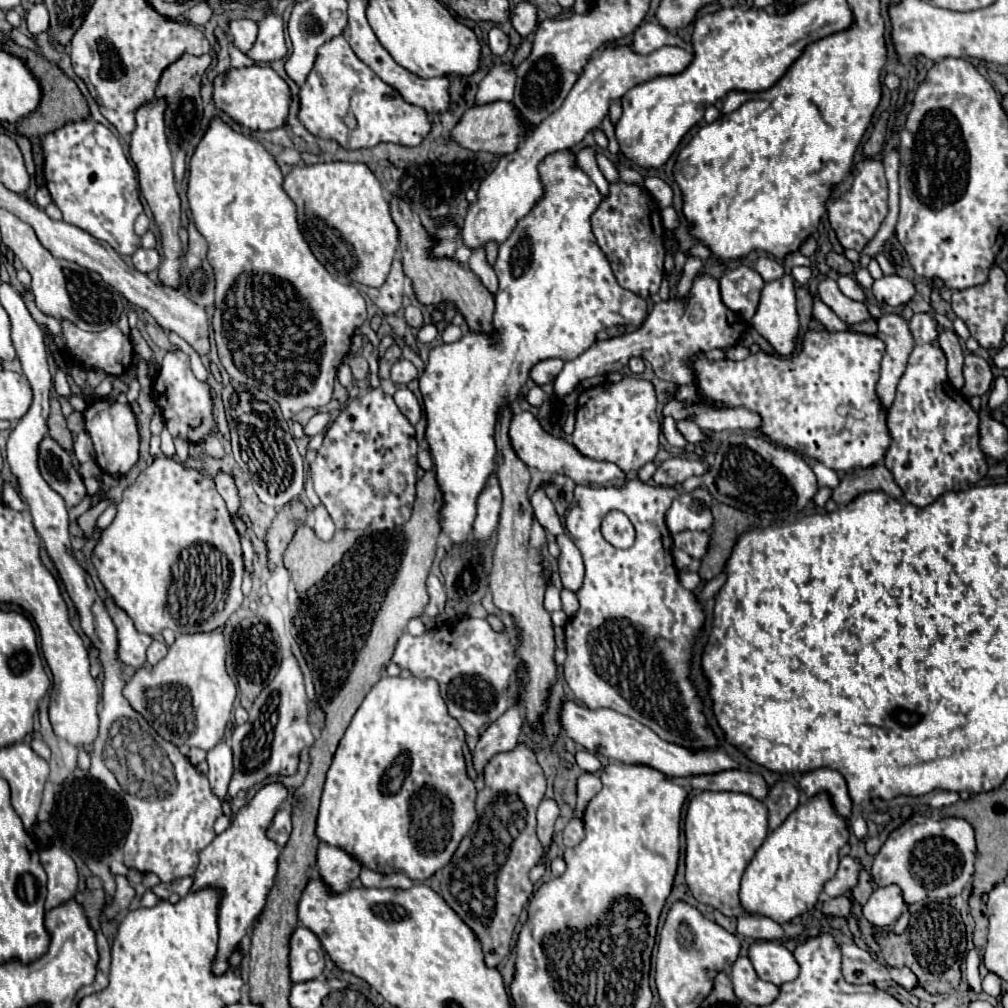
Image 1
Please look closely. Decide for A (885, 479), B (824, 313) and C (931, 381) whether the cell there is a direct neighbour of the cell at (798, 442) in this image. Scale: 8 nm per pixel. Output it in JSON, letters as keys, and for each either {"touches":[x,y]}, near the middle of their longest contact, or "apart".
{"A":{"touches":[861,467]},"B":{"touches":[836,331]},"C":{"touches":[889,434]}}

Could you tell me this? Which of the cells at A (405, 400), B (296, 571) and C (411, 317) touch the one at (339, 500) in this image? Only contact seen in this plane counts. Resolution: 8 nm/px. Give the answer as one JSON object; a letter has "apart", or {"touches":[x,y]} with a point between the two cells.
{"A":{"touches":[401,411]},"B":{"touches":[350,529]},"C":"apart"}

